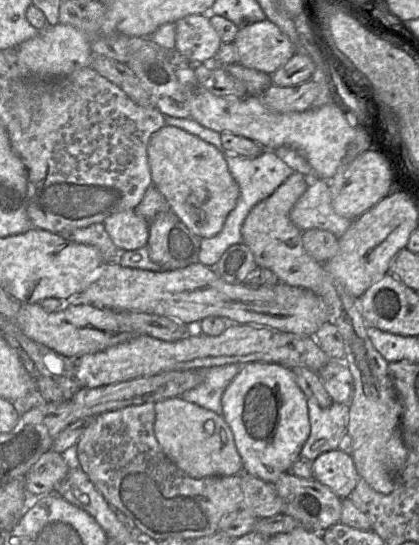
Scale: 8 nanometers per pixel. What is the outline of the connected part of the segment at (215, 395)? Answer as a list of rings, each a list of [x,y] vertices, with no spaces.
[[[227,364],[200,368],[204,375],[203,381],[180,397],[223,416],[222,396],[242,366],[239,364]]]

